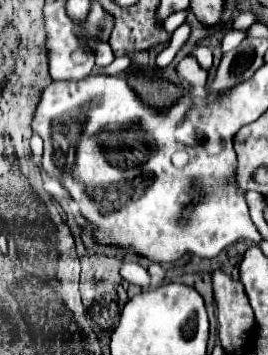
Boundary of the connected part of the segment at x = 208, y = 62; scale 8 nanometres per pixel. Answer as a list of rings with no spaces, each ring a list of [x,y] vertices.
[[[199,45],[199,47],[195,47],[195,49],[193,49],[193,53],[197,55],[199,63],[201,63],[205,69],[209,69],[209,67],[213,65],[213,55],[211,55],[211,49],[209,49],[209,47]]]

